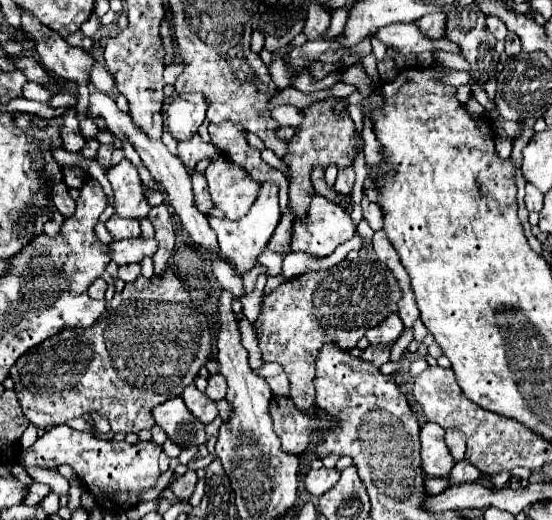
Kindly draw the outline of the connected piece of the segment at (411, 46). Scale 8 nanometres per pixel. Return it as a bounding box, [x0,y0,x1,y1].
[376,23,460,55]

